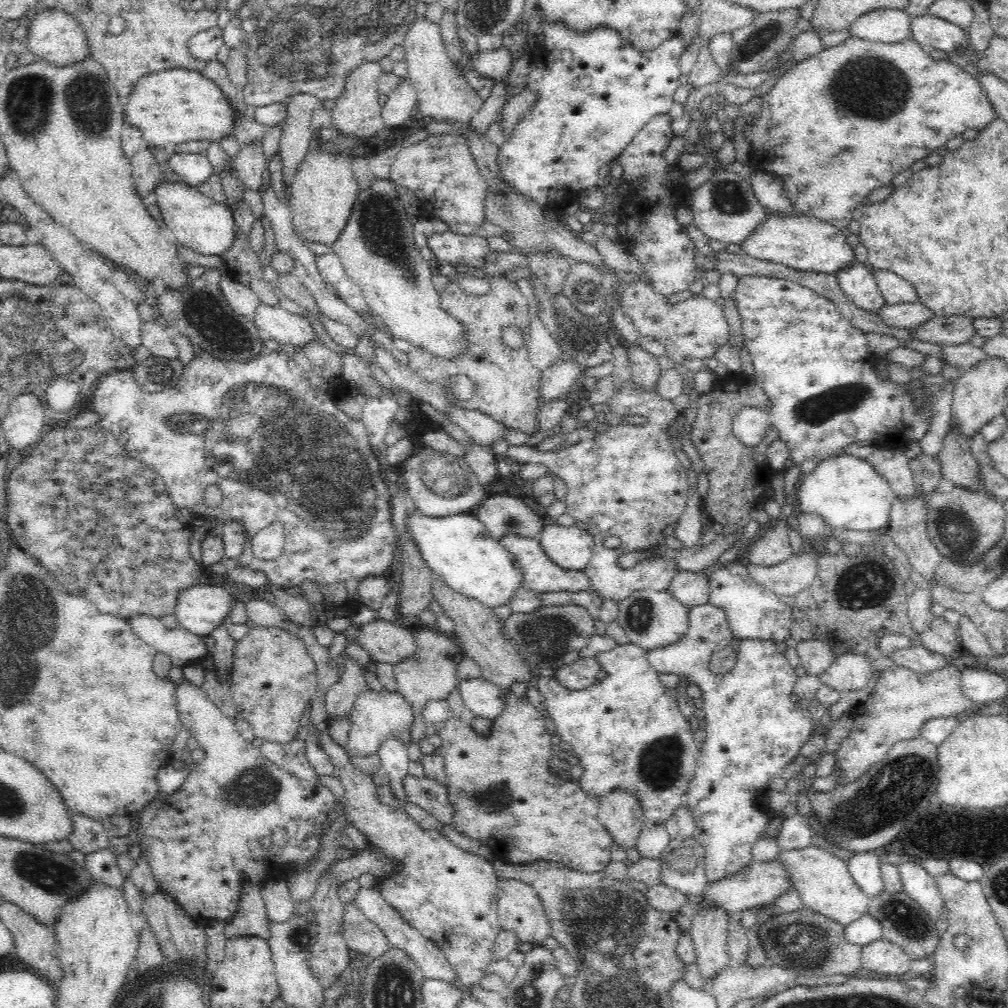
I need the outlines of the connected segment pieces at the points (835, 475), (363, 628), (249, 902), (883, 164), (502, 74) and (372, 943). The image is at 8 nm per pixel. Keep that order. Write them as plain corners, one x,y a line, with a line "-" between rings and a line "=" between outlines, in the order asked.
847,454
818,462
810,474
799,478
796,493
795,512
820,515
829,530
886,530
895,499
888,481
866,459
=
375,619
358,627
360,634
356,636
355,646
367,651
373,663
389,662
397,666
400,660
412,656
416,651
412,632
395,622
=
244,876
242,884
240,884
239,909
238,912
228,920
228,924
225,926
225,937
230,939
250,935
268,938
268,920
266,907
262,906
259,887
245,880
=
848,37
837,46
821,50
810,58
801,60
790,68
784,76
778,78
774,87
762,96
762,110
754,120
748,120
744,127
744,138
750,143
751,151
758,152
760,158
760,170
776,174
783,182
786,195
792,201
792,207
805,216
822,220
832,224
838,230
847,227
852,221
854,208
867,196
880,186
890,185
890,180
902,170
910,167
934,153
939,147
947,143
951,138
962,135
967,129
984,130
988,124
992,124
997,118
994,108
988,101
981,84
977,78
964,71
962,67
954,65
949,59
934,60
928,55
928,49
921,47
914,39
908,38
896,44
884,44
872,42
858,37
=
504,46
493,51
471,54
472,68
481,76
492,78
495,82
504,79
508,74
512,53
=
352,901
345,906
343,937
348,948
360,954
370,954
375,959
386,954
390,948
380,927
374,921
366,919
364,913

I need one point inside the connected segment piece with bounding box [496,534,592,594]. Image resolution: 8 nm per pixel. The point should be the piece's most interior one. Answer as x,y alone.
540,575

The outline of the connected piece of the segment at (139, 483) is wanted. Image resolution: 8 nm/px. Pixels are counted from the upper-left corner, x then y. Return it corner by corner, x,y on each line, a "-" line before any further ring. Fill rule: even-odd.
58,424
56,428
42,435
30,454
25,456
23,461
10,473
6,483
6,523
21,549
36,558
40,565
44,566
46,571
49,571
54,579
66,588
66,591
92,602
100,612
122,619
131,618
132,614
147,614
154,617
174,614
179,593
199,585
203,566
198,564
188,552
188,538
192,537
192,525
184,525
176,520
175,508
172,505
172,499
168,497
164,481
150,467
130,458
112,433
102,431
96,425
86,428
64,428
63,425

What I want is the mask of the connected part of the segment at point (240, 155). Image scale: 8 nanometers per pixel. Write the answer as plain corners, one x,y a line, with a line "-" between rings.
262,142
242,145
233,157
233,166
243,184
258,191
262,186
262,172
267,169

